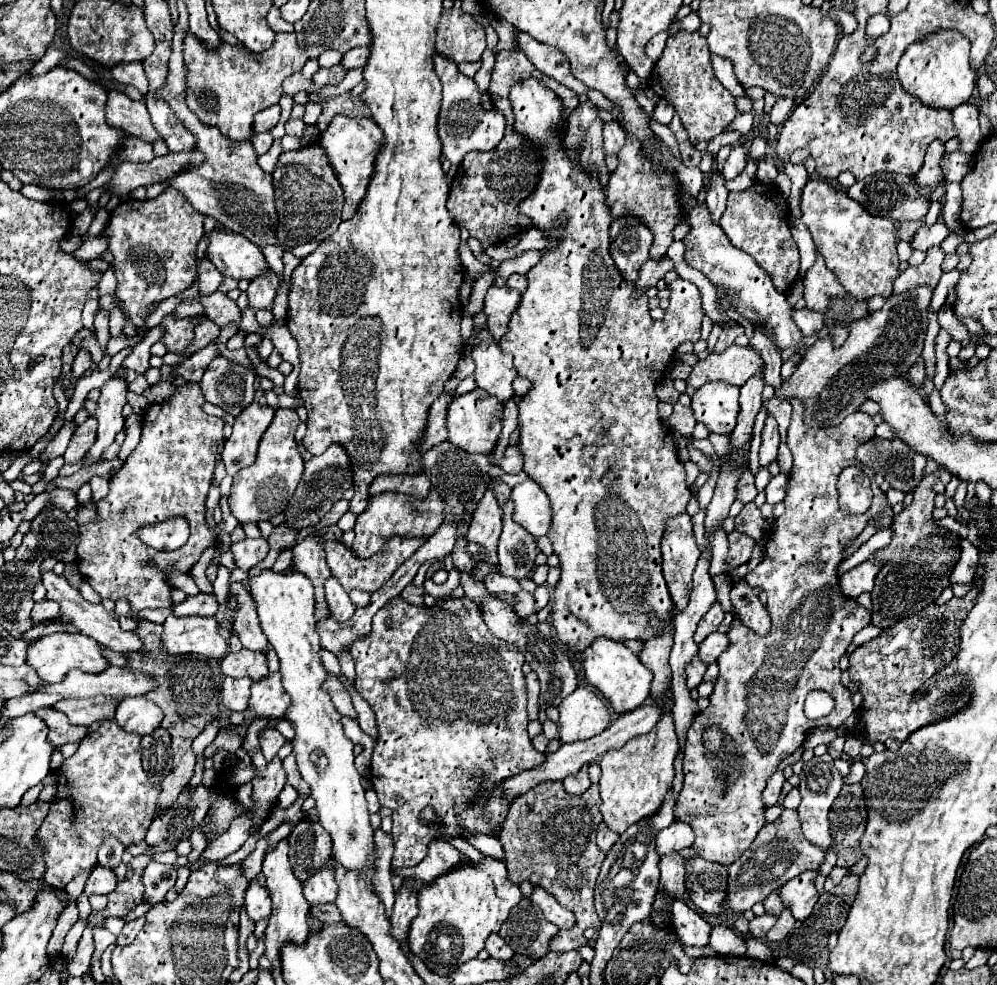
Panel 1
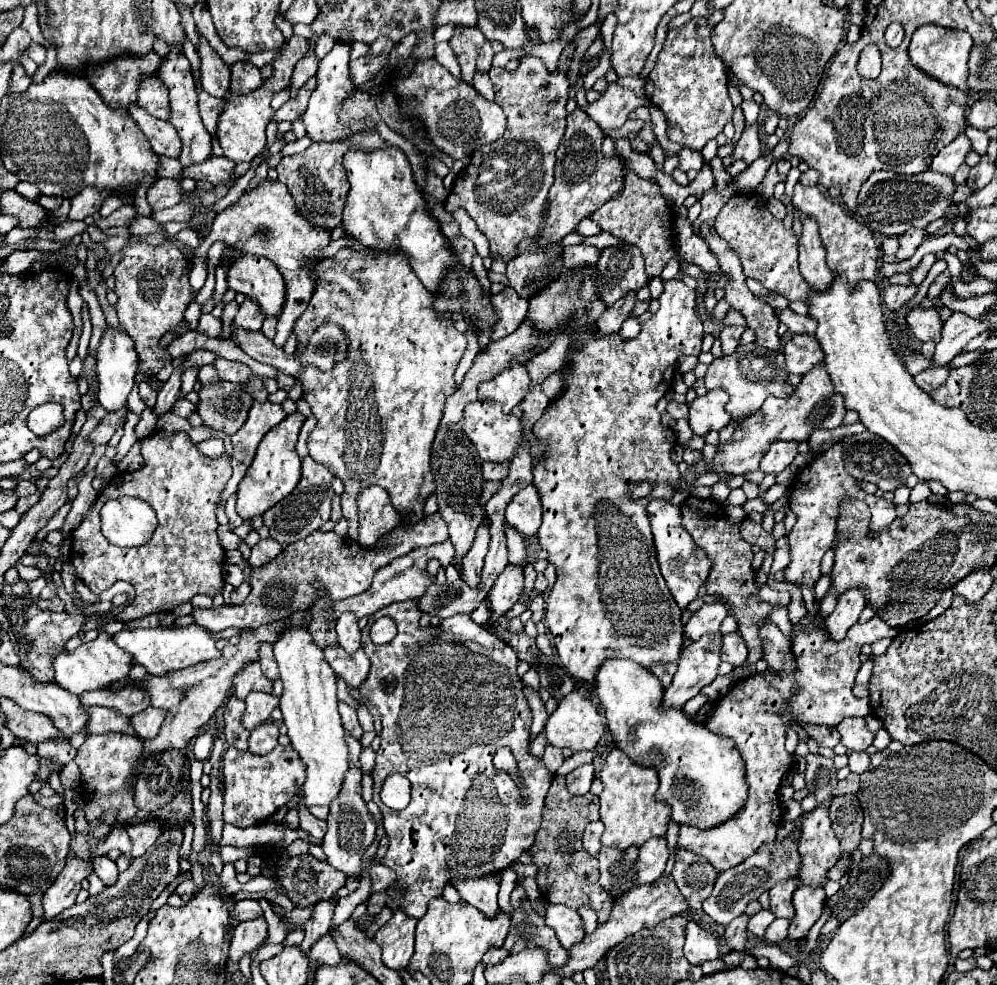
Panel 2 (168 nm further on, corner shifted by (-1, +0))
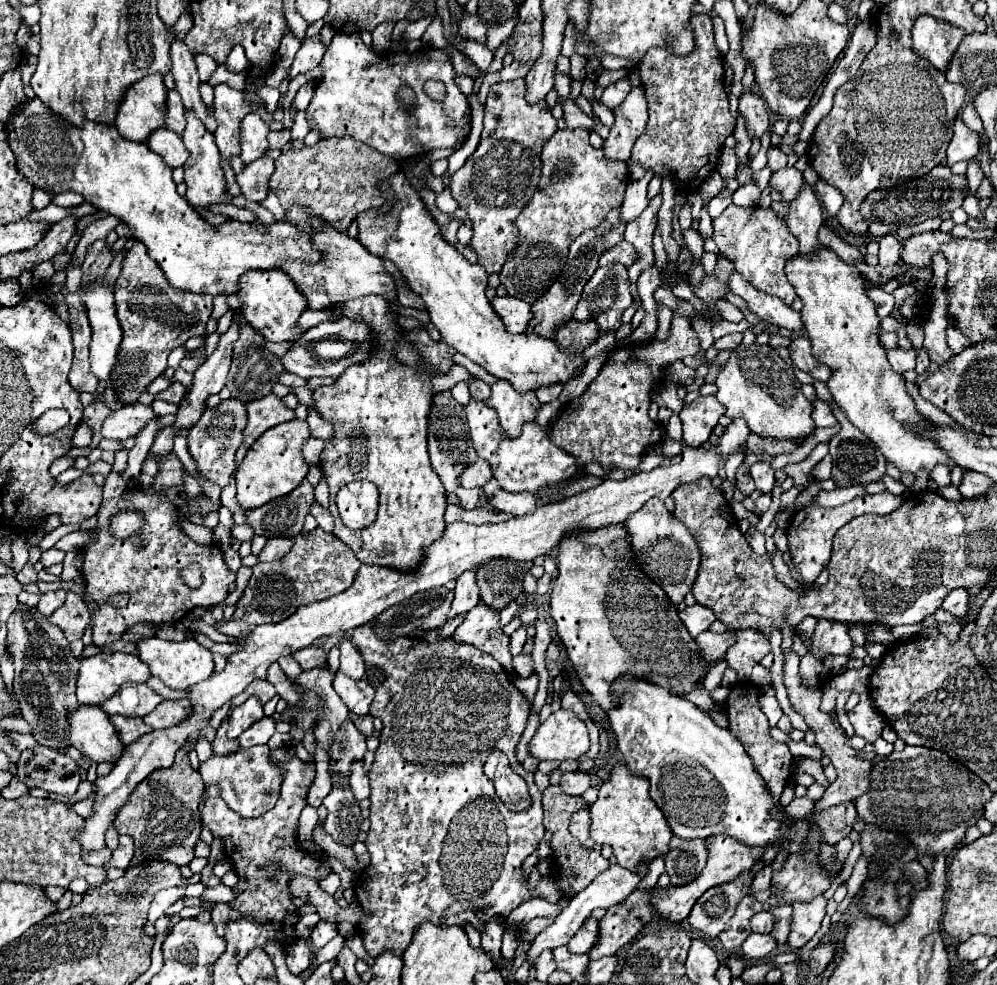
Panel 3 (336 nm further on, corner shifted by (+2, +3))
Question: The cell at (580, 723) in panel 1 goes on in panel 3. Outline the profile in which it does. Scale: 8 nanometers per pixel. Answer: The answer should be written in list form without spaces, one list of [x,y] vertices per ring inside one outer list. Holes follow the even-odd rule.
[[[561,708],[537,728],[527,750],[539,762],[579,758],[589,750],[587,726],[575,712]]]

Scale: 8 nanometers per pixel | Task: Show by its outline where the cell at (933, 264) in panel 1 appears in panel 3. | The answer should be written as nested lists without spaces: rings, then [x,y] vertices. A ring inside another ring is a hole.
[[[879,286],[869,288],[869,298],[873,300],[879,318],[885,318],[885,316],[891,314],[891,310],[893,310],[893,296],[887,294],[883,288],[879,288]]]

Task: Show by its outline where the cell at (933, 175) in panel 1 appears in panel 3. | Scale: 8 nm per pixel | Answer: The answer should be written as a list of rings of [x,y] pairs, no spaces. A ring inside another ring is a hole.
[[[961,118],[955,120],[953,140],[947,148],[947,166],[953,166],[959,160],[971,160],[979,154],[979,134],[969,130]]]

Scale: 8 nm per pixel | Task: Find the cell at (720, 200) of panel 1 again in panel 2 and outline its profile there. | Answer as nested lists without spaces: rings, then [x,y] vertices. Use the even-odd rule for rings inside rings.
[[[704,221],[702,227],[700,227],[700,233],[702,233],[702,237],[706,239],[710,251],[716,255],[716,259],[718,259],[718,263],[720,263],[720,269],[722,269],[724,275],[728,277],[728,283],[726,283],[726,287],[724,287],[724,291],[726,291],[726,301],[730,303],[732,309],[736,309],[736,311],[740,311],[740,313],[744,315],[746,327],[756,333],[756,341],[754,341],[756,345],[766,347],[766,349],[770,349],[770,351],[778,351],[782,345],[780,345],[780,337],[778,337],[778,319],[776,319],[776,313],[774,313],[774,309],[772,309],[764,299],[756,297],[756,295],[748,289],[748,285],[746,285],[746,275],[744,275],[744,271],[742,271],[742,267],[740,267],[740,257],[736,255],[736,251],[732,251],[732,249],[728,247],[728,243],[724,243],[724,241],[718,239],[714,225],[708,225],[708,223]]]

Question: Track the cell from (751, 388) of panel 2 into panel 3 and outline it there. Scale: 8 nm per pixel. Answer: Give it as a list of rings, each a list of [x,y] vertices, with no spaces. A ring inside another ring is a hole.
[[[739,346],[733,350],[727,364],[721,368],[717,380],[717,400],[727,408],[725,416],[743,418],[749,430],[761,438],[775,442],[793,440],[803,444],[813,436],[815,422],[811,418],[813,404],[803,396],[793,370],[771,346]]]

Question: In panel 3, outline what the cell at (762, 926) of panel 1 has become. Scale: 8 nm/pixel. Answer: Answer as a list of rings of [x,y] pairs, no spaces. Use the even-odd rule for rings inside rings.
[[[759,912],[751,918],[751,930],[759,932],[759,934],[769,934],[773,930],[773,914],[771,912]]]

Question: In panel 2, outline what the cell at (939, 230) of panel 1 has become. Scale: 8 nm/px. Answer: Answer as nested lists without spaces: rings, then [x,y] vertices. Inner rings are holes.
[[[912,229],[912,231],[906,231],[904,235],[900,235],[900,249],[896,253],[898,261],[902,259],[908,259],[914,255],[914,251],[918,249],[918,245],[926,239],[926,233],[922,229]]]

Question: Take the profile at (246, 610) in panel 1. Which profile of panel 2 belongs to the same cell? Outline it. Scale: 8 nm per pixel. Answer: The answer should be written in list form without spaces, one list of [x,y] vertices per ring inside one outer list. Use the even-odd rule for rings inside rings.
[[[260,643],[260,665],[262,665],[262,671],[268,679],[278,679],[278,667],[276,667],[276,659],[272,655],[272,645],[270,643]]]

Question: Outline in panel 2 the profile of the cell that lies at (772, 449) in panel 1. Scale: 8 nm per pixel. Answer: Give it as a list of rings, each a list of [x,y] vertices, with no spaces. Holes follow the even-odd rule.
[[[776,441],[770,445],[768,453],[760,461],[760,469],[764,473],[774,473],[778,475],[784,471],[796,457],[796,441]]]

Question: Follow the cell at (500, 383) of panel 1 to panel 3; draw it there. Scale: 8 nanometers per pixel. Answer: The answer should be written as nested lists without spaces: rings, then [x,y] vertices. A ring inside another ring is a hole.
[[[499,380],[491,386],[491,398],[485,404],[497,410],[499,424],[509,438],[521,436],[523,424],[535,422],[535,412],[541,408],[535,392],[517,394],[505,380]]]

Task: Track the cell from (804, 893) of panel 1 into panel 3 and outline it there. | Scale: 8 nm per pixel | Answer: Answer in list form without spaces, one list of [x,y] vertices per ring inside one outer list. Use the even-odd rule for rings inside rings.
[[[817,896],[817,900],[811,900],[807,904],[793,904],[793,922],[791,922],[791,934],[789,934],[789,946],[793,950],[803,948],[819,930],[821,920],[825,916],[827,900],[823,896]]]

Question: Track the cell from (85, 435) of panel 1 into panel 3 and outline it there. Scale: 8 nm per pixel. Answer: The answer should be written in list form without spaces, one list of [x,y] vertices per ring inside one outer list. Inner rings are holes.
[[[145,404],[121,406],[103,422],[101,432],[103,438],[119,438],[119,440],[135,438],[137,432],[141,432],[141,428],[145,428],[145,424],[149,424],[149,420],[153,418],[157,418],[157,414],[153,412],[151,406]]]

